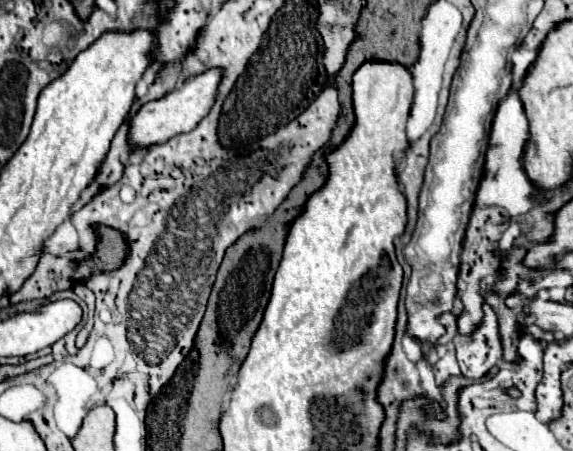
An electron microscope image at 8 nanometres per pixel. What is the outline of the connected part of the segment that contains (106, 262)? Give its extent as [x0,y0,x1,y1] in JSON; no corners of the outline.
[82,225,126,271]

